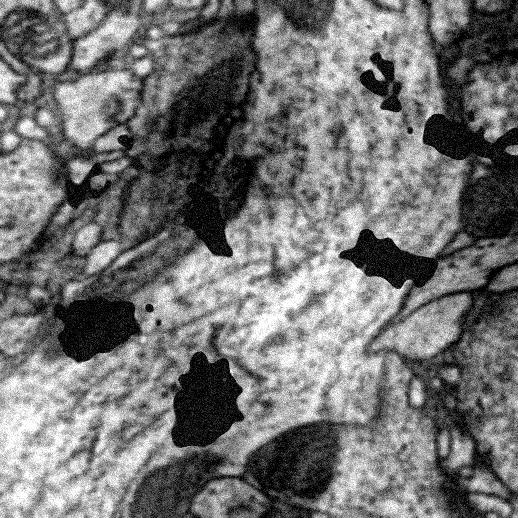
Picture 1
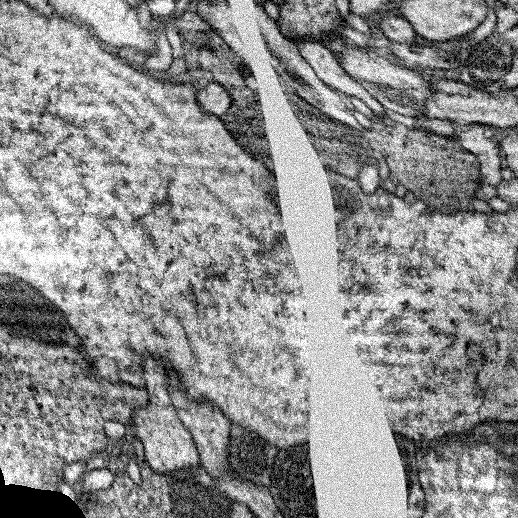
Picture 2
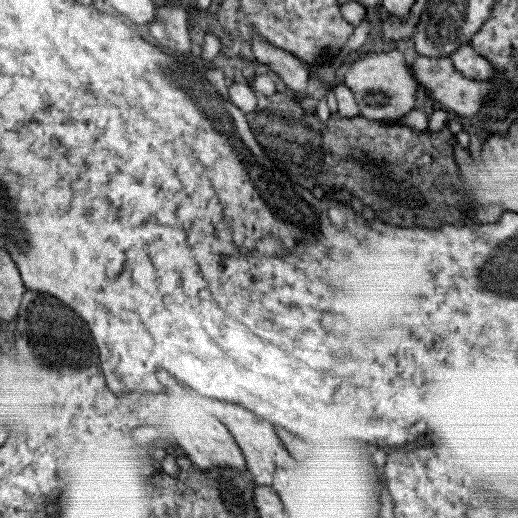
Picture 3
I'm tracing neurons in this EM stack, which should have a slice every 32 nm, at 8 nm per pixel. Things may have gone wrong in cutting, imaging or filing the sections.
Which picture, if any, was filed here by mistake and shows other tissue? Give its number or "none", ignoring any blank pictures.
none

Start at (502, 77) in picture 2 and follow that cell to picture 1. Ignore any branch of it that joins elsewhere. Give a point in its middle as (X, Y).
(30, 28)

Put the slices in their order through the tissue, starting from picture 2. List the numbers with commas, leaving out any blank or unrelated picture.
2, 3, 1

